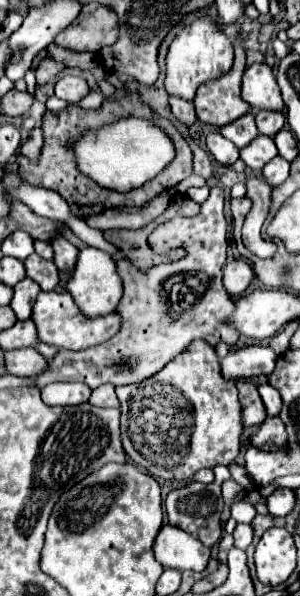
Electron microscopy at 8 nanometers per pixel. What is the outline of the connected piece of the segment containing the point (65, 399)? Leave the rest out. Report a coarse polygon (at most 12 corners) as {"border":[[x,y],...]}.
{"border":[[53,382],[41,390],[49,406],[83,404],[91,390],[79,382]]}

